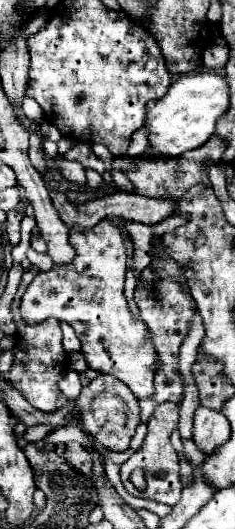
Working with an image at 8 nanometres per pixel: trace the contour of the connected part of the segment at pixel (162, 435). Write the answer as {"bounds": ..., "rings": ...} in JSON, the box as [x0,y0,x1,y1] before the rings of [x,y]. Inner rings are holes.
{"bounds":[120,403,182,507],"rings":[[[160,403],[150,421],[148,421],[148,433],[144,437],[144,443],[142,447],[122,465],[120,469],[120,477],[122,477],[122,483],[126,487],[126,491],[130,495],[138,495],[142,499],[152,499],[152,501],[158,501],[158,503],[166,503],[170,507],[174,507],[180,499],[180,491],[182,491],[182,483],[180,480],[180,467],[178,453],[174,451],[172,443],[170,443],[170,433],[178,427],[178,405],[176,403]],[[142,467],[144,471],[144,477],[146,477],[146,489],[144,491],[136,491],[130,483],[130,473],[132,469],[138,469]]]}

